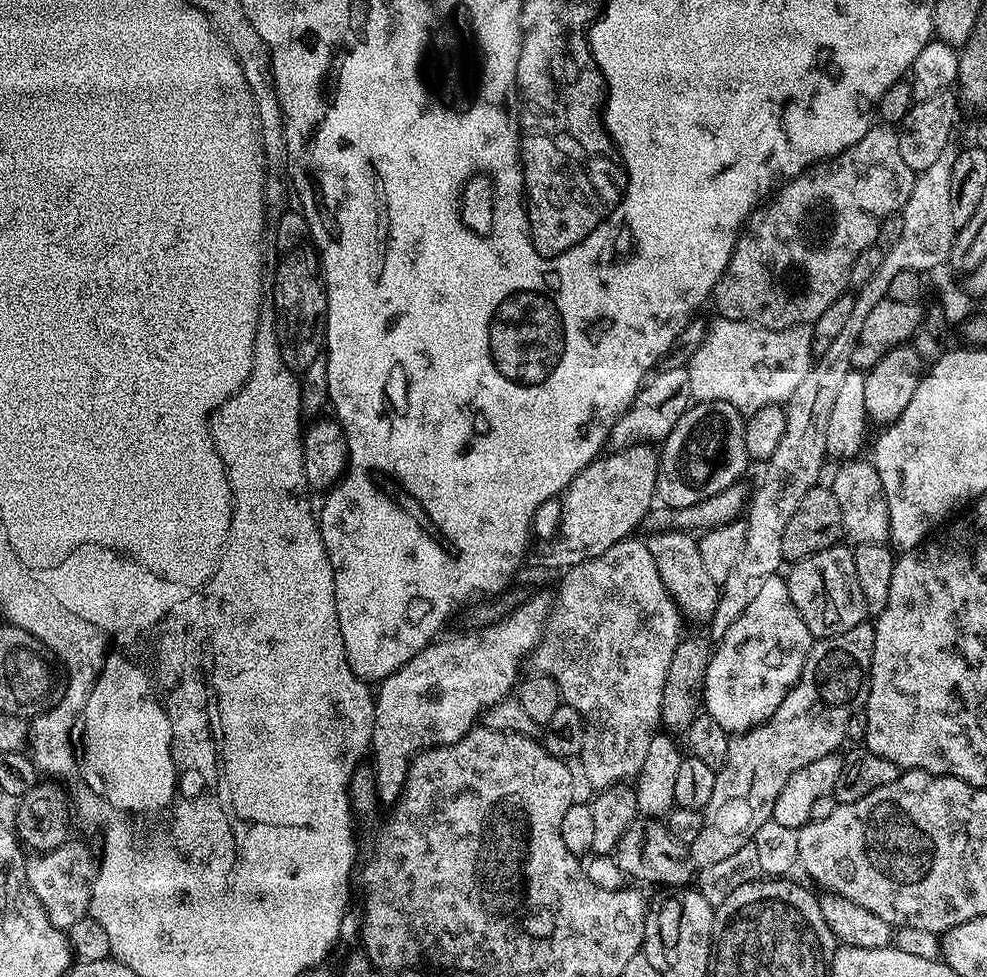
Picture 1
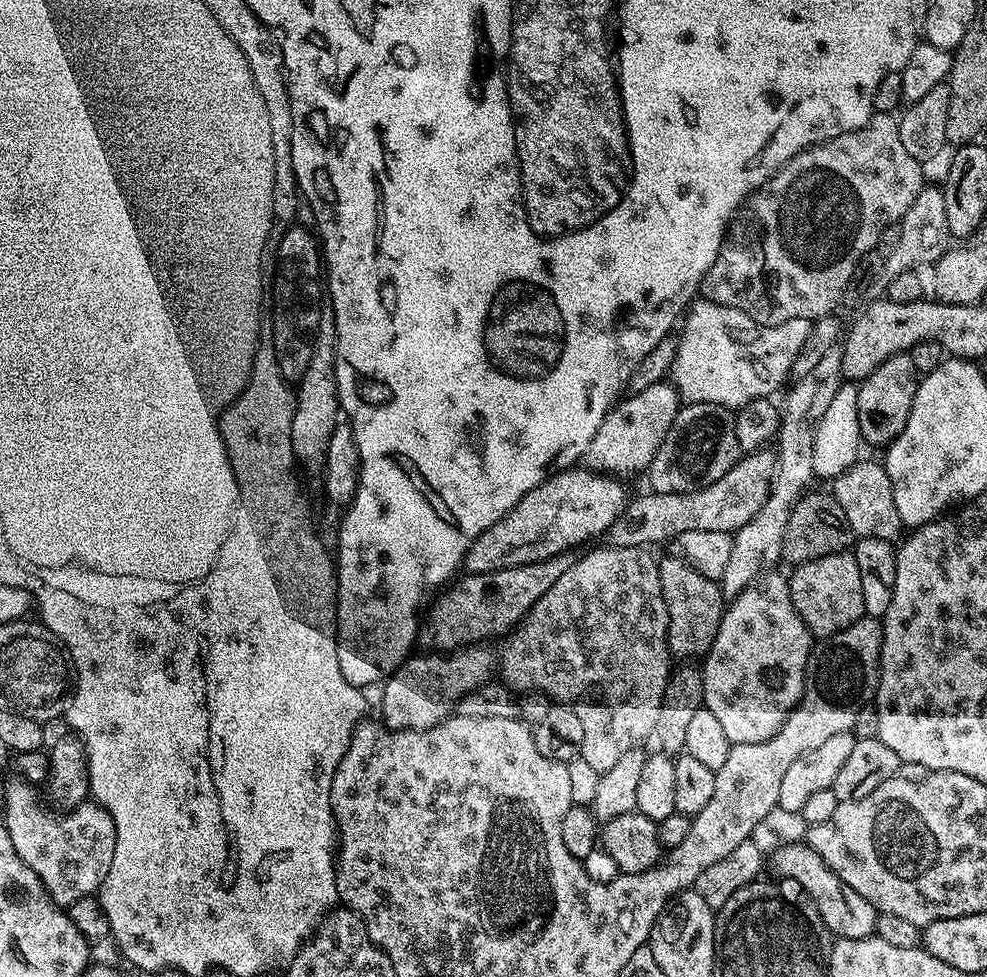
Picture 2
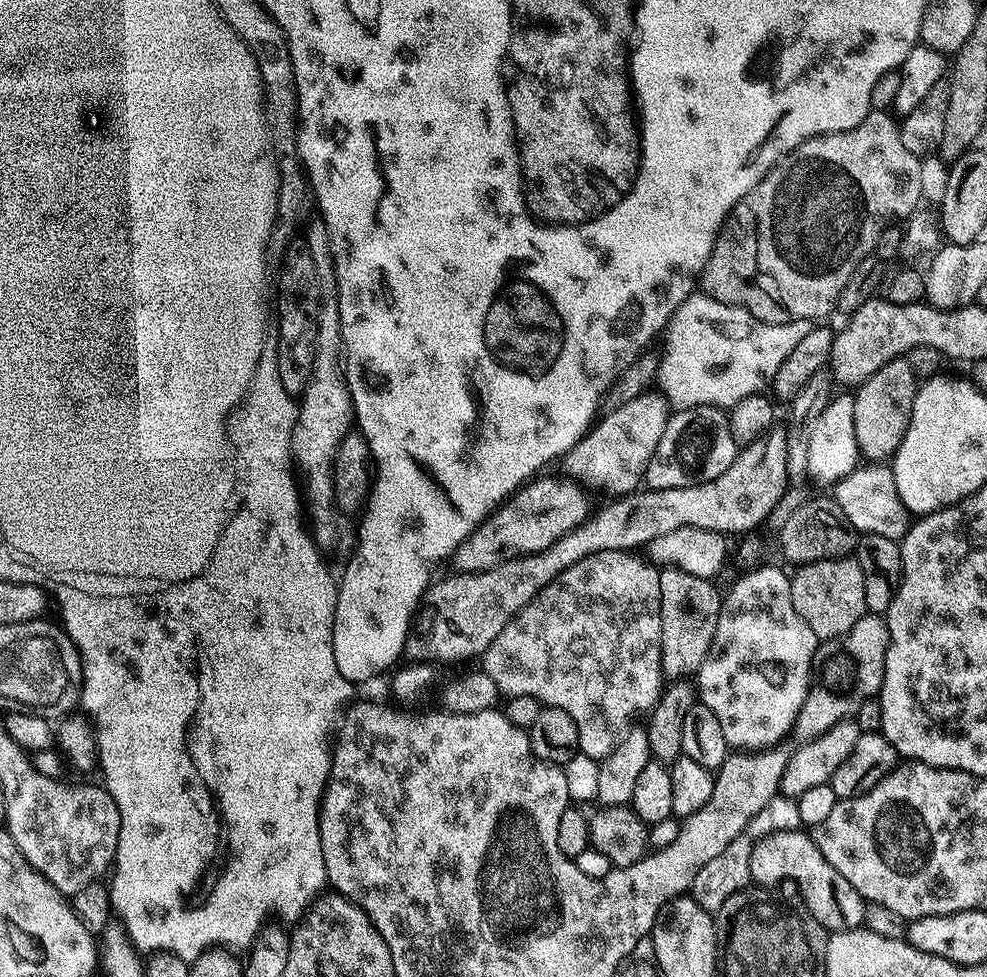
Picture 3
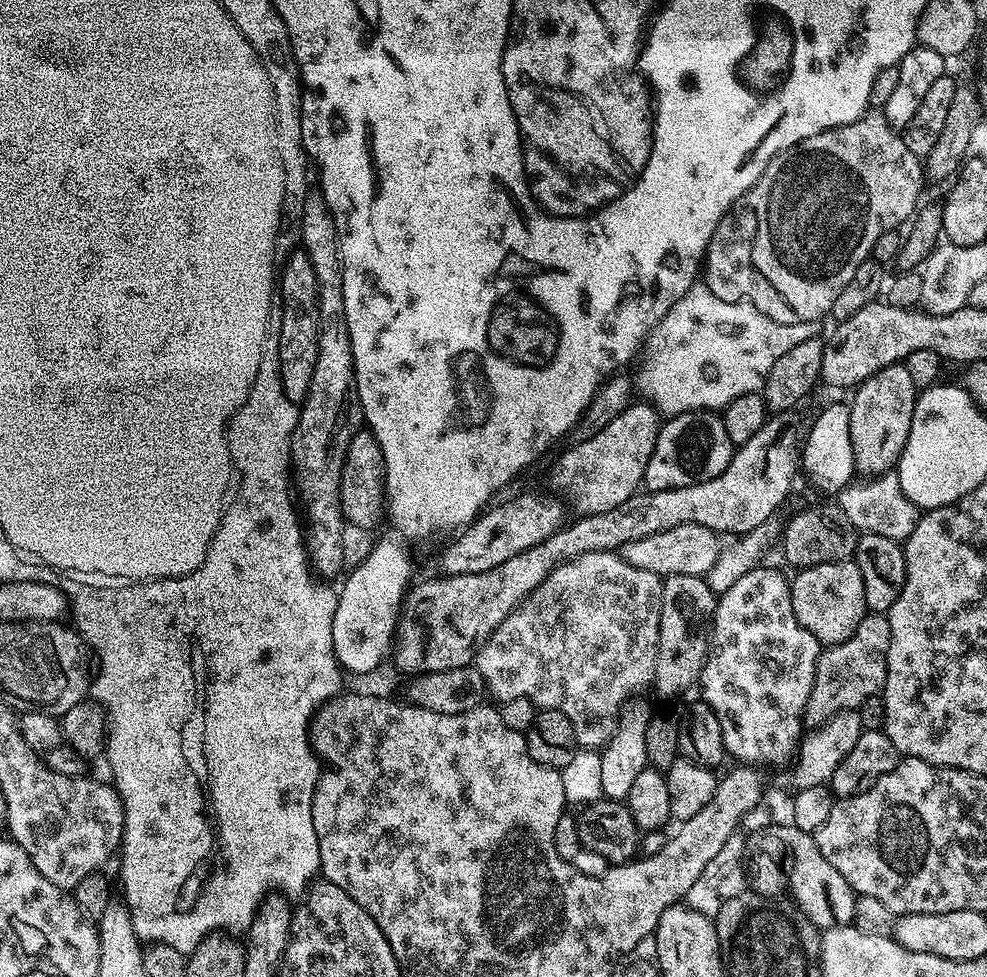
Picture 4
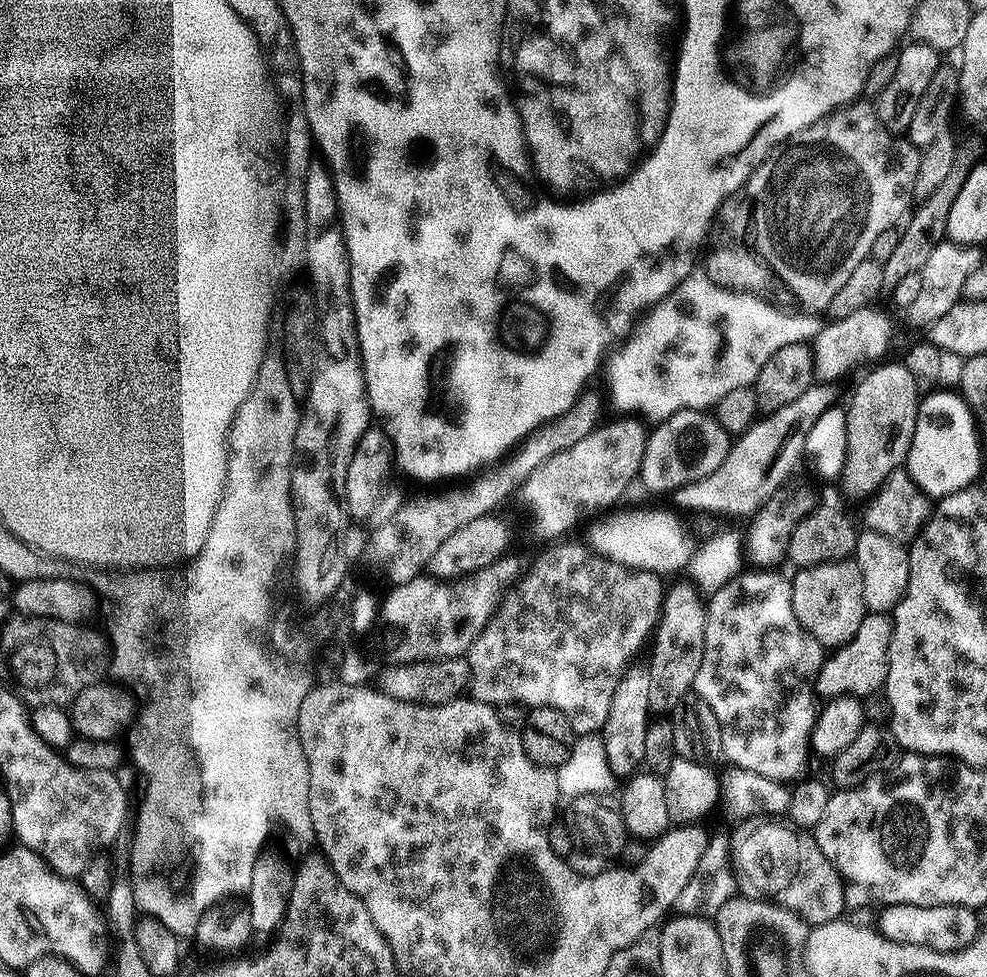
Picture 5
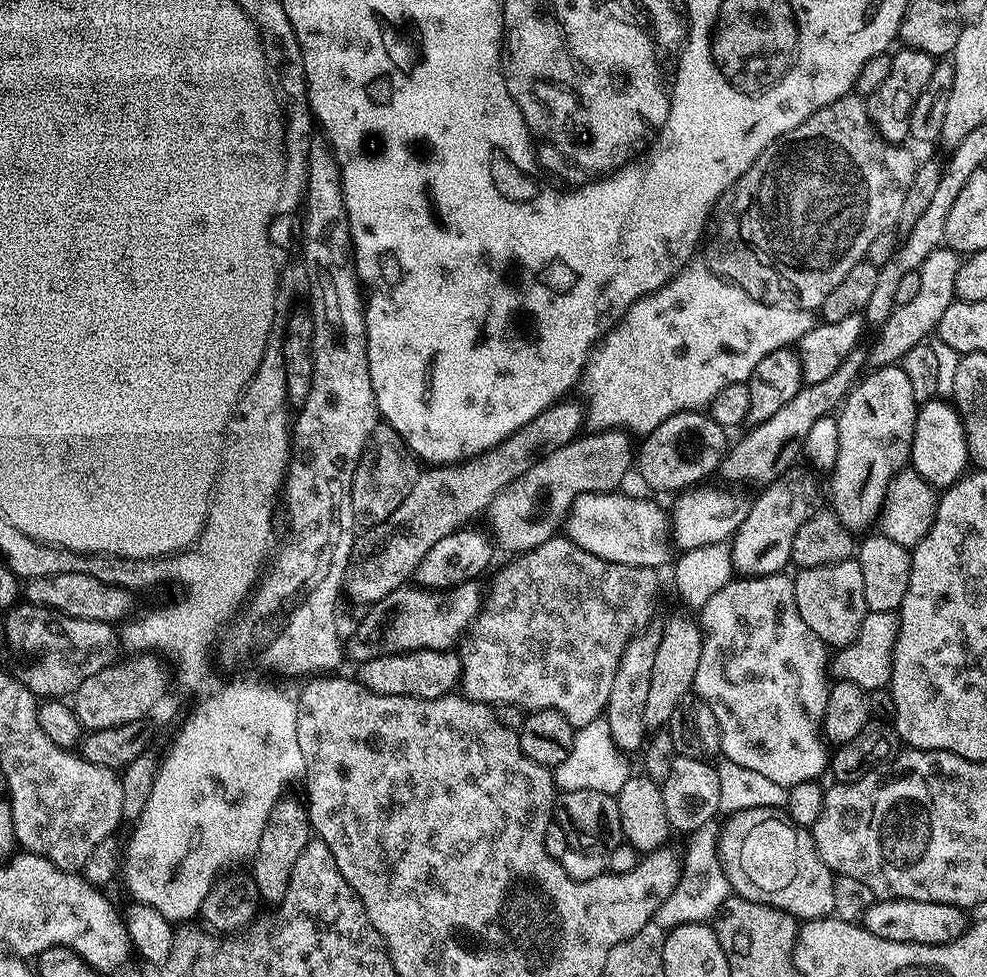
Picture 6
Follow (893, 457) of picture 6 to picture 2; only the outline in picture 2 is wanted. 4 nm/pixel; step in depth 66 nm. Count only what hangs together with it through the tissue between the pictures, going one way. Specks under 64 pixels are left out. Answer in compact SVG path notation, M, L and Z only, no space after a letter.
M901 354L886 358L874 374L870 374L858 384L858 414L860 415L860 434L865 445L881 444L887 446L902 434L914 406L918 373L911 355Z

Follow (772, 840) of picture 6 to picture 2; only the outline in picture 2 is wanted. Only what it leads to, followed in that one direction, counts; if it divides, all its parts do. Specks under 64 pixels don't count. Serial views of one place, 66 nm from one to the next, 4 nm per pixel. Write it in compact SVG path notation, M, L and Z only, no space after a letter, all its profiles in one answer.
M806 842L782 843L775 852L771 853L770 860L772 860L773 870L778 875L793 880L812 899L821 922L829 928L825 929L833 937L861 940L875 933L878 917L876 908L870 902L866 902L862 894L847 888L838 878L838 874L834 874L834 870L830 870L830 866L826 866L826 862L818 858L818 854L809 844Z

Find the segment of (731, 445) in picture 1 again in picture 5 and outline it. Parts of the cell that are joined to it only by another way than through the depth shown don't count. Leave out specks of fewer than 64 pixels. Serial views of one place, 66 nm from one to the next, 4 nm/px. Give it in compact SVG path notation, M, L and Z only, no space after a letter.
M687 408L659 421L653 428L656 429L648 432L638 477L648 492L675 494L682 486L714 474L714 470L722 466L730 447L730 433L722 430L715 415L704 410Z

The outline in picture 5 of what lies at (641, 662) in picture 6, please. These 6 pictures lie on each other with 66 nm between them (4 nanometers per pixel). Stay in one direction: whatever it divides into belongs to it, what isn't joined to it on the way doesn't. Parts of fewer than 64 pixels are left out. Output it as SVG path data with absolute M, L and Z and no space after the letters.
M633 663L624 669L618 686L614 686L614 698L610 701L610 714L602 729L604 749L608 765L617 777L627 778L644 763L646 754L646 730L650 723L650 670L643 664Z

